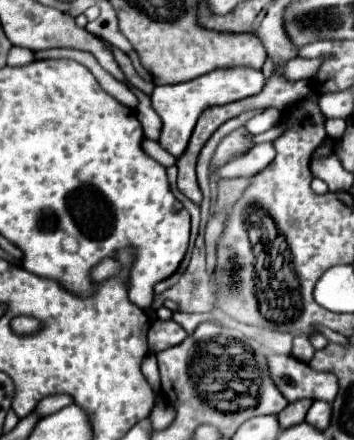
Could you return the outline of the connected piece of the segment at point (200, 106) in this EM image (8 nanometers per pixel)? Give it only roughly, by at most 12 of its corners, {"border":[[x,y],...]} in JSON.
{"border":[[212,71],[186,83],[156,87],[162,119],[158,143],[186,151],[206,107],[262,91],[262,71]]}

